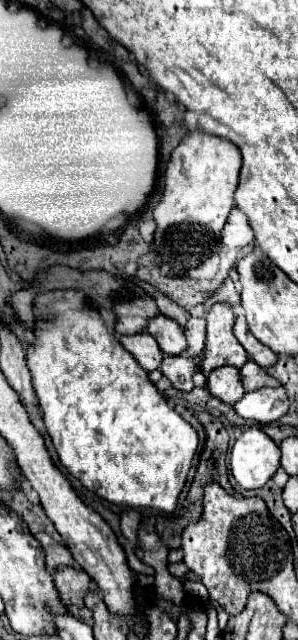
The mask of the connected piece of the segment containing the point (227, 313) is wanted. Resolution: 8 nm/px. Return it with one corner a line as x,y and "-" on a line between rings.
214,304
206,314
206,348
200,368
204,372
216,370
224,364
242,368
248,362
248,354
232,334
234,312
228,304

